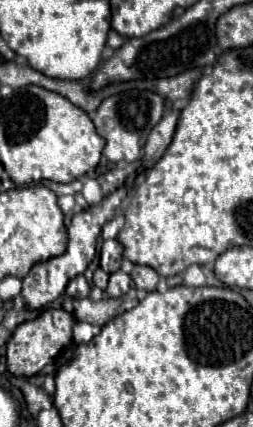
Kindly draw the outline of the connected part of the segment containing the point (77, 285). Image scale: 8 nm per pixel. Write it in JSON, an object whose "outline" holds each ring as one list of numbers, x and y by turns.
{"outline":[[79,274,77,278,73,278,69,282,69,286,67,286,67,294,71,298,87,298,89,296,89,290,91,290,91,286,87,284,87,280,85,280,83,274]]}

